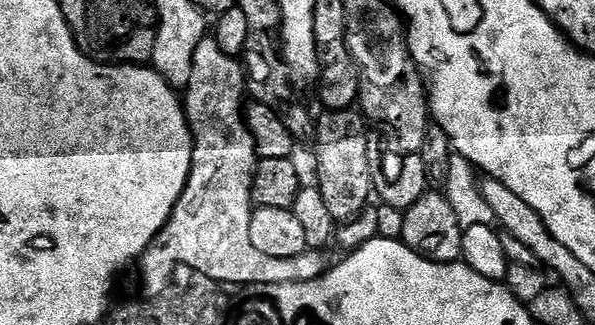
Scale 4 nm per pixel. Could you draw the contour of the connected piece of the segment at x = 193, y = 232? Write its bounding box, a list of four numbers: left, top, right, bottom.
[139,39,325,291]

